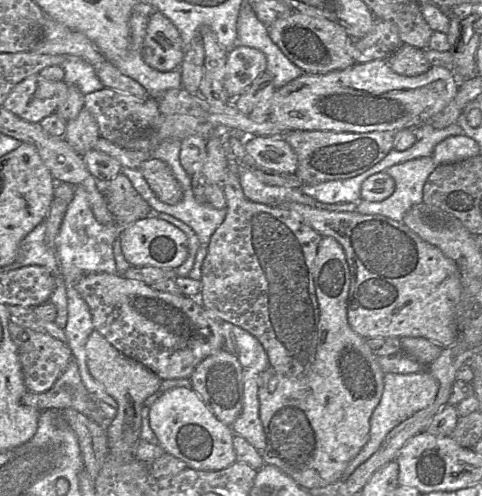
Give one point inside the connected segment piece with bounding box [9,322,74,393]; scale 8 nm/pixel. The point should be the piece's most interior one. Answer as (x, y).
(43, 359)

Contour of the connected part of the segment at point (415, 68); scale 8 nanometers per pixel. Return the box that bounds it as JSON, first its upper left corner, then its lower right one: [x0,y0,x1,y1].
[386,44,431,77]

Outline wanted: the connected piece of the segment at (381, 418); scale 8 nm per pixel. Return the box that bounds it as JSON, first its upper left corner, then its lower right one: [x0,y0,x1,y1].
[342,370,438,480]

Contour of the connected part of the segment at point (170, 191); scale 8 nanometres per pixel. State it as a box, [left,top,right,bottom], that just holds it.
[139,159,182,205]

